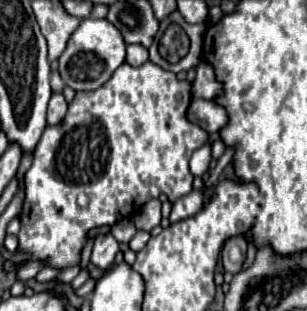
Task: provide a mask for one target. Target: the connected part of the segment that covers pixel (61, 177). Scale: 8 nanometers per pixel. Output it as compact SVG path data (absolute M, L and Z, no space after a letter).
M147 61L143 63L143 67L131 67L127 63L123 63L115 75L99 89L95 91L79 91L75 95L75 99L69 103L69 111L63 119L63 123L59 125L59 129L63 133L43 133L35 153L33 153L33 163L29 167L29 171L25 173L25 203L23 203L23 211L19 215L21 219L21 231L19 231L19 247L17 253L29 255L29 263L31 261L41 261L47 267L53 269L65 269L65 267L73 267L81 263L81 251L85 247L87 241L87 233L95 227L103 227L103 225L113 225L115 221L123 219L123 217L133 217L137 213L137 209L141 205L145 205L151 199L157 199L161 193L165 193L169 197L169 201L177 201L179 197L187 195L193 189L193 175L189 171L189 157L195 149L199 149L207 139L207 131L203 131L199 125L193 125L187 119L187 107L191 103L191 83L189 81L179 81L175 77L175 73L171 71L163 71L163 67Z

